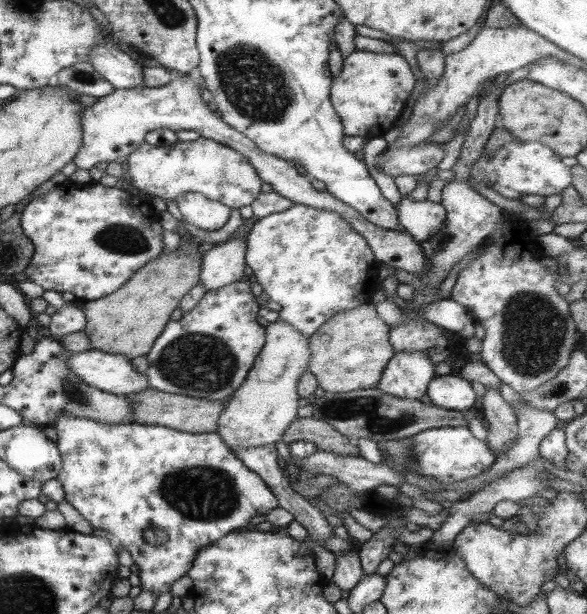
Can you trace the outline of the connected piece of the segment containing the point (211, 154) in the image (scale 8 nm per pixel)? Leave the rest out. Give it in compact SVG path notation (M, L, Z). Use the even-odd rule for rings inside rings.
M201 136L193 141L177 140L173 145L161 147L153 147L144 141L125 159L132 186L151 197L174 200L180 193L193 192L217 200L229 209L239 209L243 205L250 205L261 192L259 187L262 181L246 157Z

